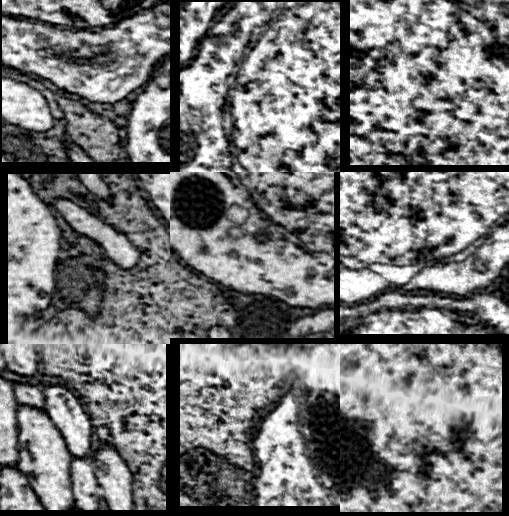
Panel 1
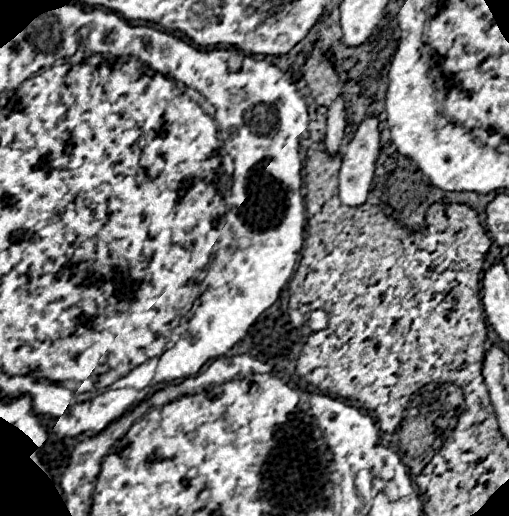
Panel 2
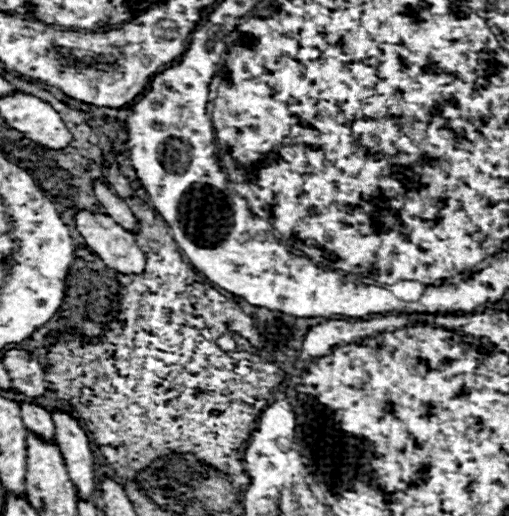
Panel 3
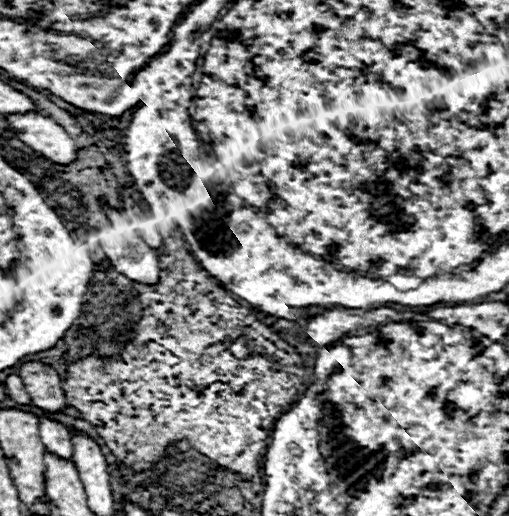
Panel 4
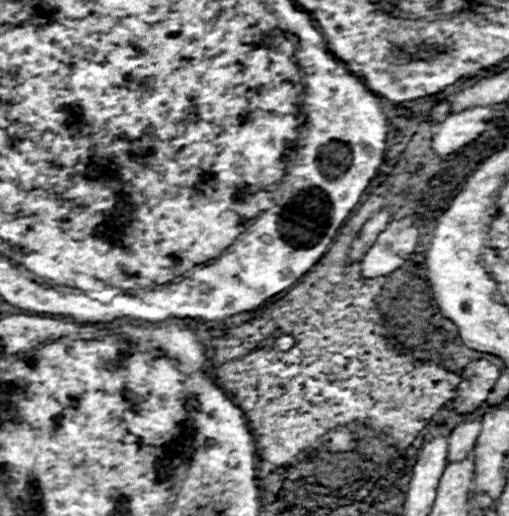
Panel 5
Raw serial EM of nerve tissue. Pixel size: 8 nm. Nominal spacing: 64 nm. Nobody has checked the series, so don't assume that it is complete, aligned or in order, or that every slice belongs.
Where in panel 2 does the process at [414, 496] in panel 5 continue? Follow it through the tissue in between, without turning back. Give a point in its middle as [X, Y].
[498, 292]

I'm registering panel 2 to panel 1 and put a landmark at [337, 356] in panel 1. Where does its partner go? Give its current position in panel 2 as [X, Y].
[243, 398]

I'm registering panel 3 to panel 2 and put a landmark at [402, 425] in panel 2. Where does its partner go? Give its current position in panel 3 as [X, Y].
[220, 478]

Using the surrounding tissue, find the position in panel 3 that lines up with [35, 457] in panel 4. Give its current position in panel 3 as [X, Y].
[21, 450]

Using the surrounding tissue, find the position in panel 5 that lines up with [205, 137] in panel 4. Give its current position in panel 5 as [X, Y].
[289, 144]

